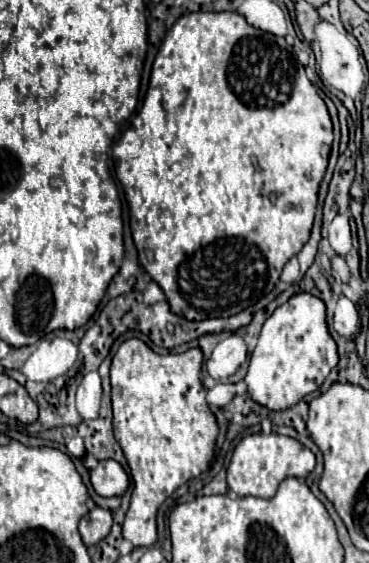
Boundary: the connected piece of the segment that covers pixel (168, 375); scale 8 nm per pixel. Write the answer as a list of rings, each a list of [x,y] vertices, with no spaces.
[[[127,339],[111,361],[111,399],[113,399],[113,429],[115,439],[121,445],[129,471],[135,483],[131,505],[123,523],[123,537],[135,547],[149,547],[157,541],[157,509],[177,487],[185,485],[189,479],[199,477],[213,459],[215,441],[219,435],[217,419],[205,401],[205,387],[201,383],[203,351],[193,347],[185,353],[155,353],[141,339]]]

